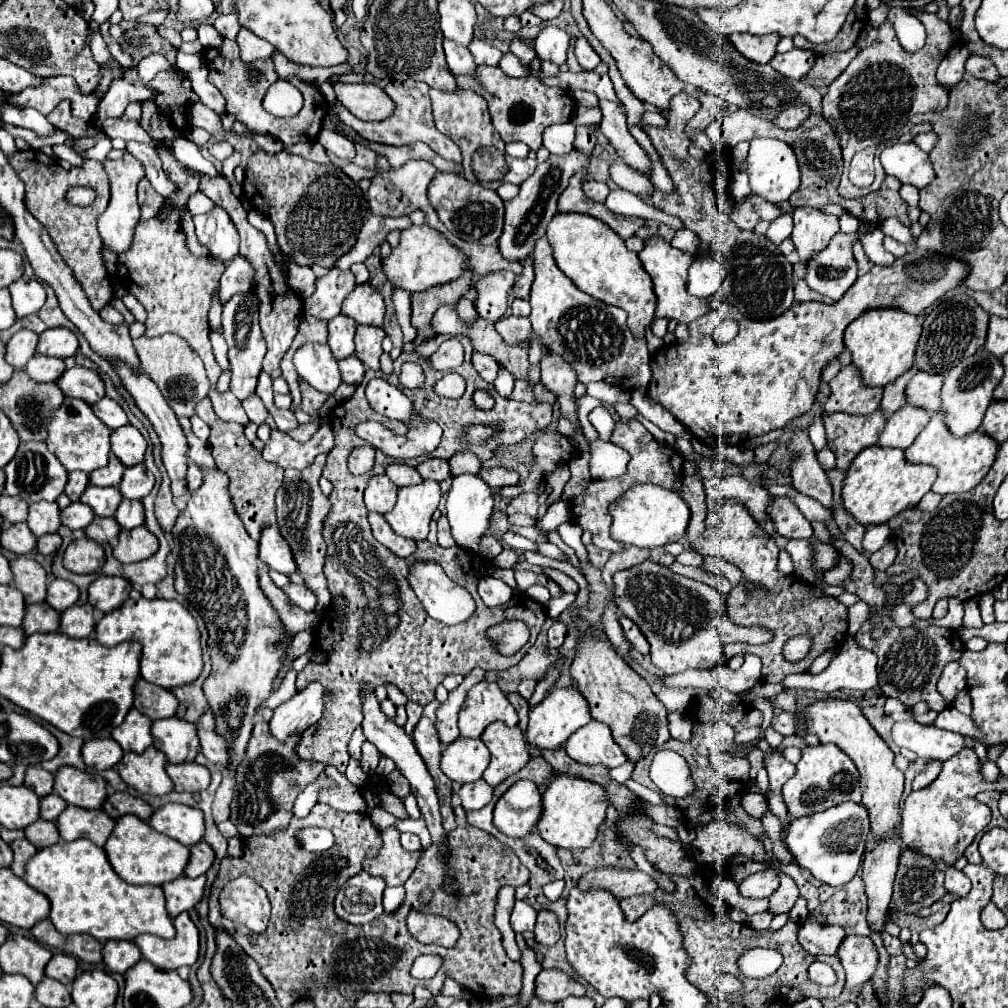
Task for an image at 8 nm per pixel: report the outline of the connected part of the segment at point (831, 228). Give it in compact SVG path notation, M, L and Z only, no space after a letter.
M795 208L791 240L801 264L807 264L839 232L839 218L827 216L817 208Z

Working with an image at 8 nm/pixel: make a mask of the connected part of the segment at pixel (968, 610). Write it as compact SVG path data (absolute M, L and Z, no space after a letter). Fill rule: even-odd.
M971 600L969 604L965 602L963 626L969 626L969 628L981 628L981 626L983 626L981 616L979 616L979 604L977 604L977 600Z

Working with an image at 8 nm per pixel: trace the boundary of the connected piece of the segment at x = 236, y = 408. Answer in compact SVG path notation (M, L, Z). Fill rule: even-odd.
M147 220L145 224L137 224L135 228L135 240L133 240L133 246L129 252L125 252L125 256L119 256L119 278L121 278L121 284L143 304L143 308L147 310L147 320L145 320L145 336L149 338L155 338L155 336L161 336L165 332L175 332L179 334L181 338L185 338L189 342L189 346L199 354L199 358L205 362L205 370L207 370L207 376L211 380L211 402L213 402L213 408L215 408L215 414L225 420L225 422L239 422L241 426L247 426L249 424L249 418L241 406L241 400L237 400L235 394L225 394L225 396L217 396L217 390L215 390L215 384L217 384L217 378L221 374L221 368L217 366L215 362L215 356L213 356L213 348L211 348L211 340L209 340L209 322L207 322L207 312L209 312L209 306L211 306L211 300L213 300L213 294L219 292L219 278L223 274L223 264L211 256L193 256L193 252L187 248L185 244L185 232L179 230L179 224L177 222L171 222L171 220Z

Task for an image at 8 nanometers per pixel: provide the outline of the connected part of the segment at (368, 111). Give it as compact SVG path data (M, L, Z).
M335 84L335 98L359 120L383 120L393 112L393 102L375 84Z

